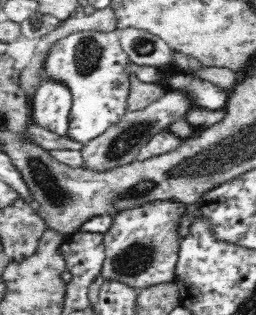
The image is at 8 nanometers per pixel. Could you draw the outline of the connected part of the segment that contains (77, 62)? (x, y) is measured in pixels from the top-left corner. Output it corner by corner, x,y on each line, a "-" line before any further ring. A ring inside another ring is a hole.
85,30
59,39
53,49
50,49
43,76
44,79
63,81
71,88
72,106
68,115
68,136
83,143
99,137
125,115
130,87
136,80
186,91
193,99
194,105
209,110
223,110
229,96
228,91
219,89
210,82
201,79
193,81
193,76
189,73
133,63
122,48
115,31

